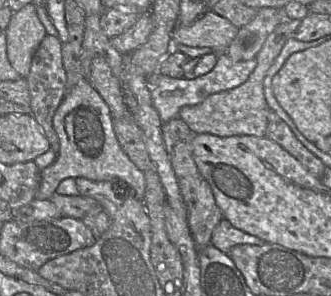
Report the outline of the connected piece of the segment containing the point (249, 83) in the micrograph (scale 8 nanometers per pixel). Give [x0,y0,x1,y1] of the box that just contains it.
[179,18,301,137]

